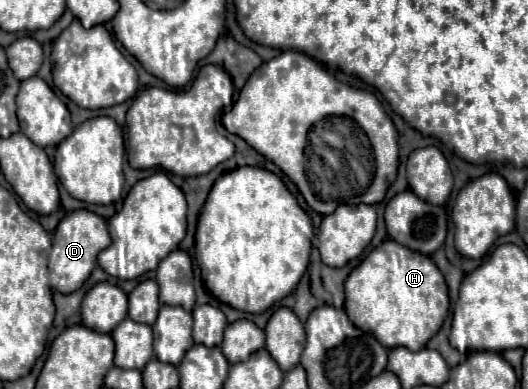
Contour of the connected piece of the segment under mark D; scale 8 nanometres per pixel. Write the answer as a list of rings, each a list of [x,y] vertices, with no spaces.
[[[84,208],[66,214],[54,232],[52,250],[48,256],[48,272],[50,272],[52,290],[70,294],[70,292],[82,288],[82,284],[88,280],[90,272],[96,266],[98,252],[104,250],[108,244],[110,244],[110,236],[108,236],[104,218],[100,218],[98,214],[84,210]]]

